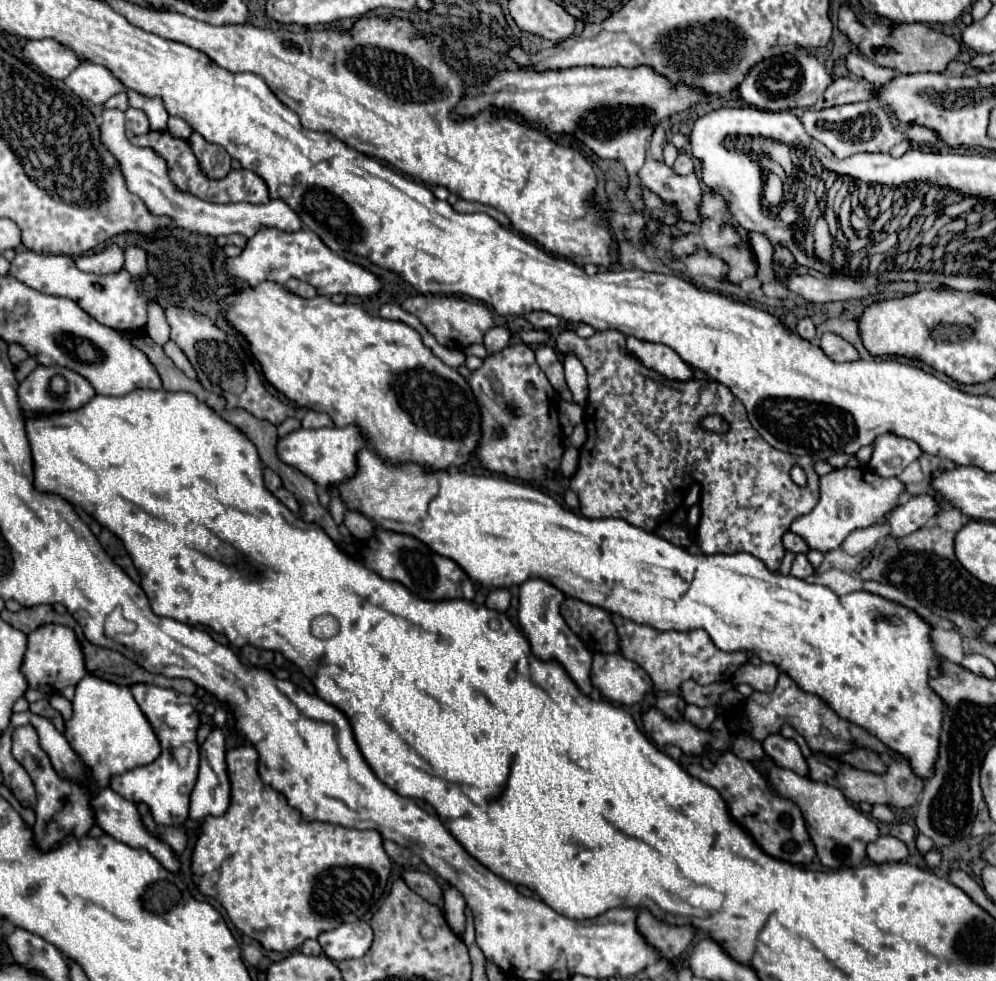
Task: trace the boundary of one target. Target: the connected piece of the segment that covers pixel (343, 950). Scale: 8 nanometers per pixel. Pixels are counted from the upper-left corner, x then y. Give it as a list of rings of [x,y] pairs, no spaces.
[[[357,921],[349,925],[339,925],[333,931],[321,933],[317,941],[323,953],[333,961],[355,959],[355,957],[363,957],[369,951],[373,941],[373,931],[369,923]]]

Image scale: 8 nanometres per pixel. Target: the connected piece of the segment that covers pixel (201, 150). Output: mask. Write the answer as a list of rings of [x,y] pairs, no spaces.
[[[193,133],[189,137],[189,143],[207,177],[221,179],[231,171],[231,157],[229,157],[229,153],[225,153],[225,149],[205,141],[205,137],[201,137],[199,133]]]

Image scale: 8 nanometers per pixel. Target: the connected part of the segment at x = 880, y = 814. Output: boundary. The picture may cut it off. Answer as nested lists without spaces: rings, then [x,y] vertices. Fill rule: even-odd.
[[[875,804],[872,806],[871,815],[878,821],[893,823],[895,820],[895,815],[891,808],[883,804]]]

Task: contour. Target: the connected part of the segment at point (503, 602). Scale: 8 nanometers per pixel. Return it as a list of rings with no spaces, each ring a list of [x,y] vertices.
[[[495,589],[495,591],[491,591],[491,593],[487,595],[487,601],[485,601],[485,605],[487,605],[489,609],[507,611],[507,607],[509,607],[509,601],[511,601],[511,595],[509,595],[509,591],[507,591],[507,589]]]

